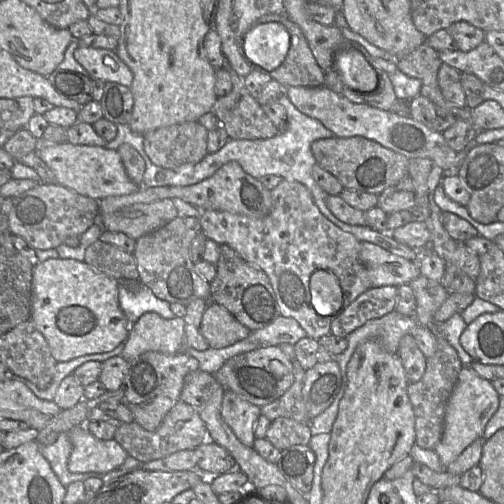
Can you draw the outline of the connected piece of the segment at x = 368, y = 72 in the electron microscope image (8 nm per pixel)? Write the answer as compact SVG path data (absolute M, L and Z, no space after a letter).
M342 48L335 52L334 69L340 80L352 90L372 92L378 85L375 68L354 48Z

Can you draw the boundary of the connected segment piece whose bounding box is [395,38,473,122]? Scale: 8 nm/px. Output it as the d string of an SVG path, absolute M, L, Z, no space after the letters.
M427 38L416 49L403 58L399 58L395 63L400 72L420 80L420 95L453 113L456 119L471 122L473 109L468 106L458 107L441 93L437 74L442 62L438 56L438 51L427 44Z

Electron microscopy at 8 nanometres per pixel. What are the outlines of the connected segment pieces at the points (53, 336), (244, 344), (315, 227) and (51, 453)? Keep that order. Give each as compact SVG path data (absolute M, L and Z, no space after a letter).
M48 259L34 265L30 320L45 337L57 362L110 352L128 337L126 315L119 306L119 281L75 259Z
M244 339L242 341L239 341L235 344L225 347L225 348L213 349L210 347L207 350L199 351L194 348L188 347L188 348L184 349L184 352L186 352L190 356L192 356L198 360L200 370L208 372L210 374L215 374L222 368L222 366L225 364L225 362L228 361L229 359L233 358L234 356L236 356L238 354L249 352L249 351L255 350L259 347L268 347L268 346L261 346L261 344L255 340Z
M283 180L271 190L272 208L263 218L242 214L203 210L199 218L201 231L208 239L219 245L227 244L247 262L264 271L270 279L282 316L294 318L306 331L307 337L318 340L330 334L331 322L335 316L320 315L312 304L310 279L317 270L325 270L337 277L343 290L343 305L346 308L357 297L372 288L367 269L362 264L359 251L360 242L352 234L341 230L329 221L315 204L310 191L301 183Z
M67 432L60 433L57 440L51 445L39 445L41 454L49 462L53 472L64 487L75 481L84 481L87 478L98 478L97 473L73 473L68 469L68 459L72 444Z

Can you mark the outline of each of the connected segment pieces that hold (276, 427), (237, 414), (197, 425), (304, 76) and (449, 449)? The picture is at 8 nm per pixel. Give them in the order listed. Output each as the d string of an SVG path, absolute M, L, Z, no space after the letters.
M279 417L271 421L266 439L278 450L284 450L294 445L309 445L312 435L309 424Z
M229 389L225 391L221 416L239 440L248 447L253 447L256 439L254 429L261 415L261 407Z
M179 401L164 417L155 431L148 431L136 422L121 423L114 439L140 463L161 459L182 450L195 450L208 440L207 428L199 410Z
M285 12L284 14L268 14L258 21L283 24L290 35L290 47L282 64L272 71L267 71L246 58L252 69L268 74L273 80L286 87L324 85L325 72L318 66L300 27L290 20Z
M464 367L460 371L457 383L447 402L442 438L434 448L444 469L456 461L473 441L483 436L487 423L499 408L499 403L500 395L491 381L480 377L470 367Z

